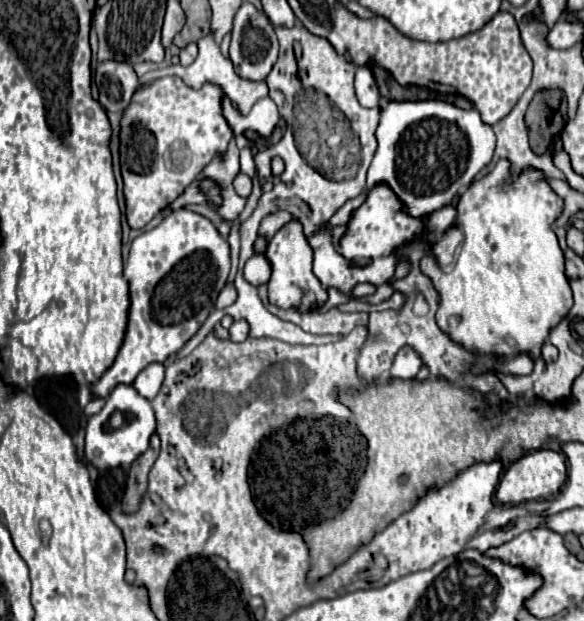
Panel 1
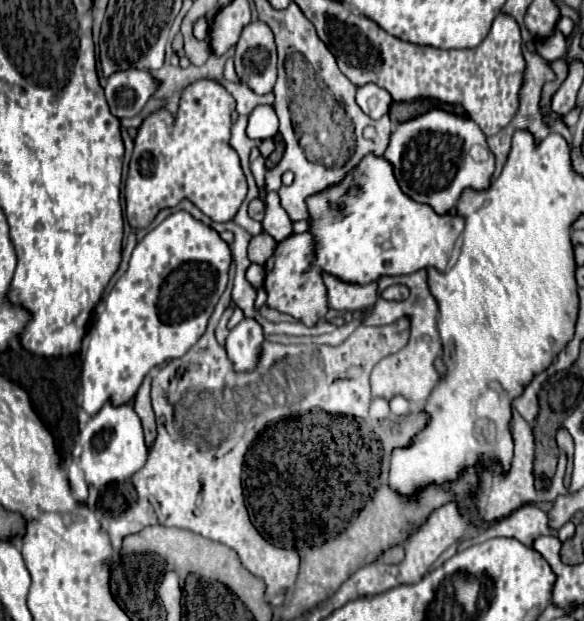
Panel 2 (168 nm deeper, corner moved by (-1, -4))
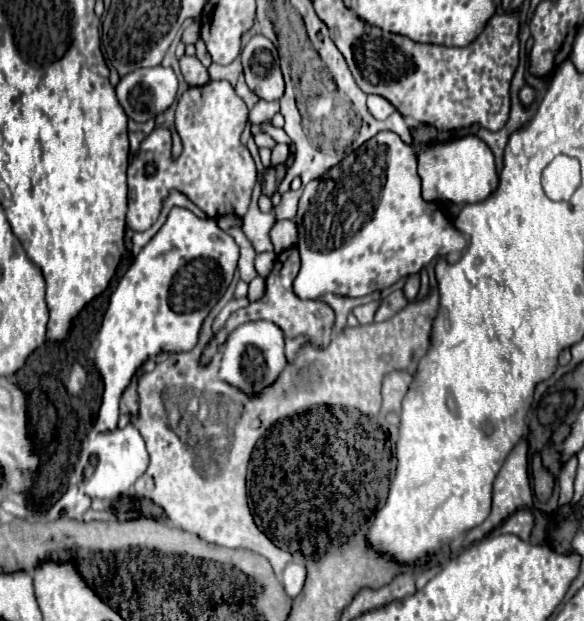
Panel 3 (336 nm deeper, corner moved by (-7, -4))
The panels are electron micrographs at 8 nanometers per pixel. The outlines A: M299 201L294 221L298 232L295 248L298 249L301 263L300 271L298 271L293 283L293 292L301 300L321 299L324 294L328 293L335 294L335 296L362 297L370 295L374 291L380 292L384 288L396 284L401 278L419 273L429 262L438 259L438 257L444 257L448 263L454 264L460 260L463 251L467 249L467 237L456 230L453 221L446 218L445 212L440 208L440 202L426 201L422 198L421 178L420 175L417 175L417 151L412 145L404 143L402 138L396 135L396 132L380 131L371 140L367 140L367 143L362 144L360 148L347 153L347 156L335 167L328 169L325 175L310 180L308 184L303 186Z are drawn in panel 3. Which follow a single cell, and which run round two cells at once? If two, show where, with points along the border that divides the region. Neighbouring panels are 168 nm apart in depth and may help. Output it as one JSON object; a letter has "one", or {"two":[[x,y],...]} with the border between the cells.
{"A":"one"}

